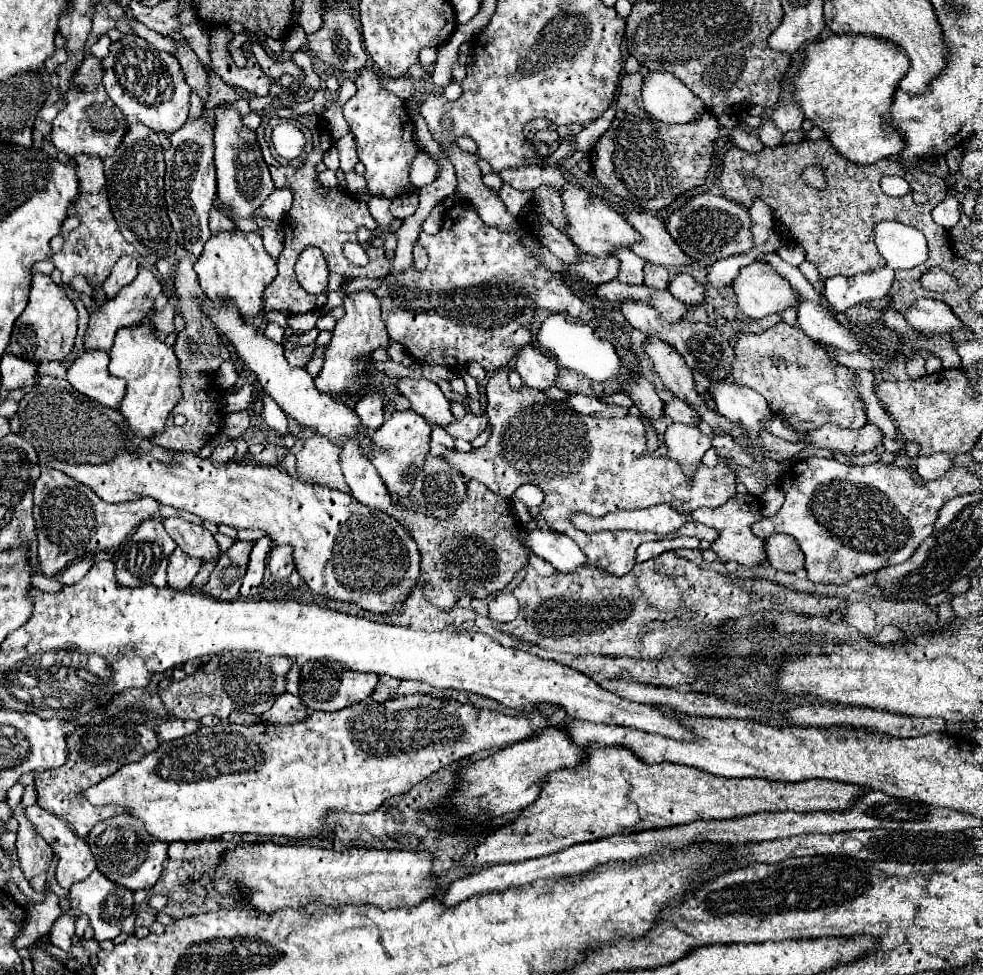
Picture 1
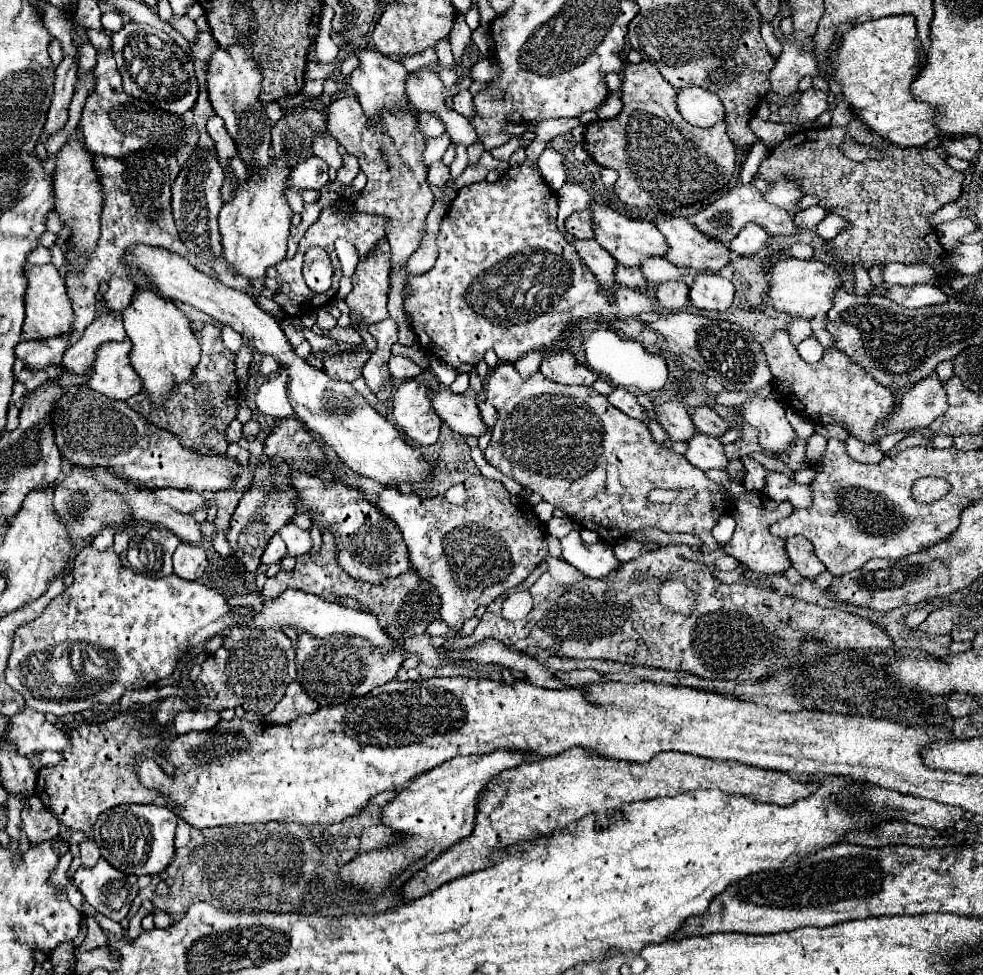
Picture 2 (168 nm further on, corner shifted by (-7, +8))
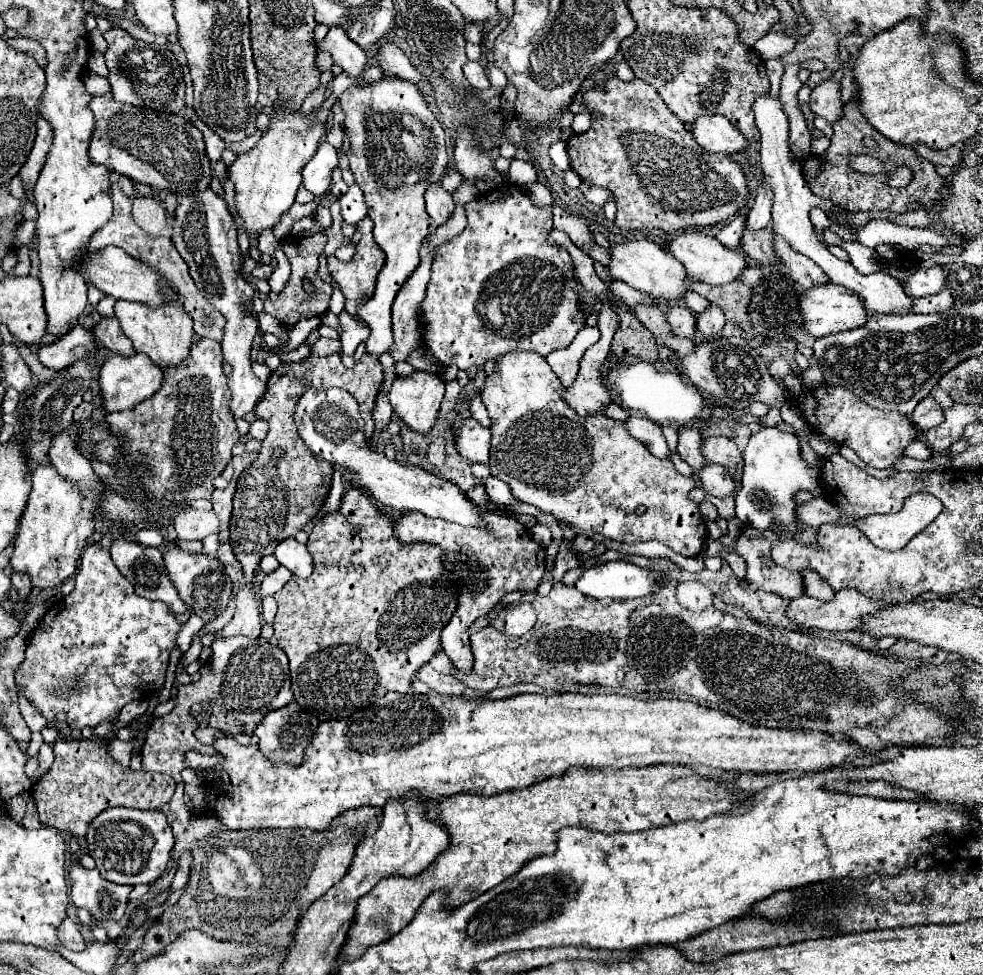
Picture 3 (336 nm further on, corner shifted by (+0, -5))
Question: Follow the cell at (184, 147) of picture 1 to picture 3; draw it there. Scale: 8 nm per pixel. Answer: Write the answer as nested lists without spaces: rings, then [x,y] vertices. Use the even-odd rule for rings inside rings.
[[[210,188],[196,190],[196,192],[184,192],[178,196],[178,206],[174,212],[174,232],[172,232],[172,244],[176,246],[178,254],[184,258],[184,262],[190,268],[190,276],[204,298],[210,300],[210,304],[220,310],[226,318],[224,338],[220,342],[224,360],[232,366],[232,374],[228,376],[228,386],[232,392],[232,414],[234,418],[242,418],[250,410],[256,408],[256,404],[266,394],[266,382],[258,380],[252,372],[252,360],[250,360],[250,348],[252,340],[258,330],[258,320],[246,310],[246,304],[254,298],[254,288],[242,278],[240,272],[240,246],[238,246],[238,232],[236,224],[232,222],[232,214],[228,212],[228,206],[224,198],[220,198]]]

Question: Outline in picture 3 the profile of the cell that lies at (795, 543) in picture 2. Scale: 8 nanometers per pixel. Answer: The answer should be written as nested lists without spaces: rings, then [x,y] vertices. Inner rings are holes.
[[[810,568],[800,570],[800,574],[804,580],[804,594],[818,598],[818,600],[832,600],[834,590],[828,586],[828,582],[824,582],[824,578],[820,578],[820,574],[816,574]]]

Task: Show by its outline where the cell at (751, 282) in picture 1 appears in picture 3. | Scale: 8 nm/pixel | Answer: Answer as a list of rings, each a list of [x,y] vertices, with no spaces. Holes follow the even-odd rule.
[[[832,282],[814,284],[810,290],[798,294],[798,310],[800,310],[804,330],[814,338],[856,328],[856,326],[860,326],[860,322],[864,322],[864,316],[868,316],[868,312],[864,310],[864,304],[860,302],[860,298],[856,298],[856,294],[852,294],[850,290],[844,290],[844,286],[836,286]]]

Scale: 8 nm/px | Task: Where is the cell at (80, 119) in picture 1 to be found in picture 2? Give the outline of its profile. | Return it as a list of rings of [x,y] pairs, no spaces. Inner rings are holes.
[[[109,49],[97,51],[97,67],[95,67],[95,89],[87,97],[83,117],[81,117],[81,131],[85,137],[85,147],[103,157],[115,157],[123,159],[131,153],[137,153],[141,149],[159,149],[159,153],[173,155],[179,149],[179,143],[185,139],[187,125],[181,121],[179,115],[167,113],[165,109],[157,109],[155,105],[149,105],[147,101],[139,101],[127,93],[123,93],[121,87],[121,75],[115,67],[115,57]]]

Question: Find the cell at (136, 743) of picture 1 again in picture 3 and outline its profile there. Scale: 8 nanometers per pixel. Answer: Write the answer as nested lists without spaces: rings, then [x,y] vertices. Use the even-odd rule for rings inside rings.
[[[58,740],[54,742],[54,754],[56,760],[50,766],[50,770],[32,786],[30,796],[36,802],[38,814],[40,814],[40,822],[42,826],[52,826],[56,830],[60,830],[62,834],[74,836],[74,838],[84,838],[86,830],[90,826],[90,822],[104,812],[106,808],[114,808],[114,806],[124,806],[124,808],[138,808],[138,810],[158,810],[164,804],[170,802],[176,782],[172,778],[168,778],[166,774],[136,772],[136,770],[124,770],[120,766],[120,762],[116,762],[110,754],[108,748],[102,746],[100,742],[94,740]]]

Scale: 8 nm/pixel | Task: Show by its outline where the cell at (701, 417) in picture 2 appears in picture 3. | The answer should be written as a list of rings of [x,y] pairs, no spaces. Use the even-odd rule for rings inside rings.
[[[710,436],[702,440],[702,454],[706,458],[706,462],[716,462],[720,466],[732,466],[742,462],[742,454],[736,448],[736,444],[726,438],[726,436]]]

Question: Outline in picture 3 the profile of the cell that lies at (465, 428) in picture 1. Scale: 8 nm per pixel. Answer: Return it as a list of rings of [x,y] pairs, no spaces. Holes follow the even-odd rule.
[[[476,396],[476,398],[472,400],[472,404],[470,404],[470,412],[472,412],[472,418],[474,418],[474,420],[478,420],[482,426],[490,428],[490,418],[488,418],[488,414],[486,414],[484,404],[480,402],[480,396]]]

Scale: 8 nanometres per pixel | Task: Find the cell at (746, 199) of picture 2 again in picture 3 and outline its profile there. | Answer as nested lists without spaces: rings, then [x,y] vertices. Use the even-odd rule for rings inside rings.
[[[774,234],[772,246],[774,246],[774,254],[784,264],[788,278],[792,278],[802,288],[828,282],[828,276],[810,258],[796,252],[780,234]]]

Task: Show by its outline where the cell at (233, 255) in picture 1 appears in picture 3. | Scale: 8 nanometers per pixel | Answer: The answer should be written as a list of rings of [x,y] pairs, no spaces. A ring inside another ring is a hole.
[[[274,108],[282,112],[284,118],[274,118],[270,128],[264,132],[262,140],[246,154],[240,154],[236,162],[228,168],[228,178],[234,182],[236,192],[236,214],[240,218],[240,228],[248,234],[250,240],[260,238],[260,234],[270,228],[274,230],[280,224],[284,212],[288,212],[294,204],[294,196],[302,184],[300,170],[314,156],[318,142],[326,134],[324,124],[316,124],[308,116],[300,116],[300,112]]]

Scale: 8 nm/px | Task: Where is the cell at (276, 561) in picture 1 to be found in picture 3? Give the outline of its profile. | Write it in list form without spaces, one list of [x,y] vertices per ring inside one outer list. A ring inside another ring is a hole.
[[[296,538],[282,540],[276,546],[274,556],[284,568],[288,568],[298,578],[308,578],[312,574],[312,556],[306,546],[300,544]]]

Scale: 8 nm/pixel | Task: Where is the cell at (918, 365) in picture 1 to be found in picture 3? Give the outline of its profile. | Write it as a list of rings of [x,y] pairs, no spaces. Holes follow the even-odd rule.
[[[928,396],[918,402],[914,412],[910,414],[910,420],[918,432],[926,432],[930,428],[936,428],[944,420],[944,416],[938,402],[932,396]]]

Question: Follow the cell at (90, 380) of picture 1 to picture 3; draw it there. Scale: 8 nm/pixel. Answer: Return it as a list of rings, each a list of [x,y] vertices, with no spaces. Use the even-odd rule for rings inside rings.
[[[110,354],[110,358],[102,364],[98,374],[100,390],[102,390],[102,406],[110,412],[132,410],[132,406],[140,404],[144,398],[150,398],[162,384],[162,370],[152,366],[152,360],[146,354]]]

